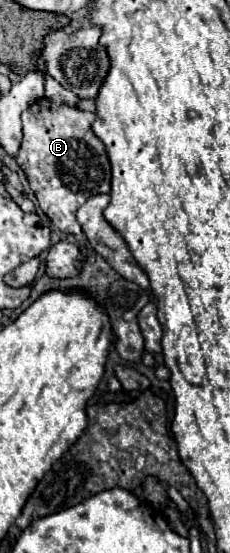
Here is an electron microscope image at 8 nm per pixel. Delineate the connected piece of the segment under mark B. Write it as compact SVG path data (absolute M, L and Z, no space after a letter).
M42 97L22 113L22 143L16 163L28 175L40 209L68 235L82 235L76 221L78 207L92 195L110 193L110 161L104 143L92 133L94 113L68 105L56 105Z

